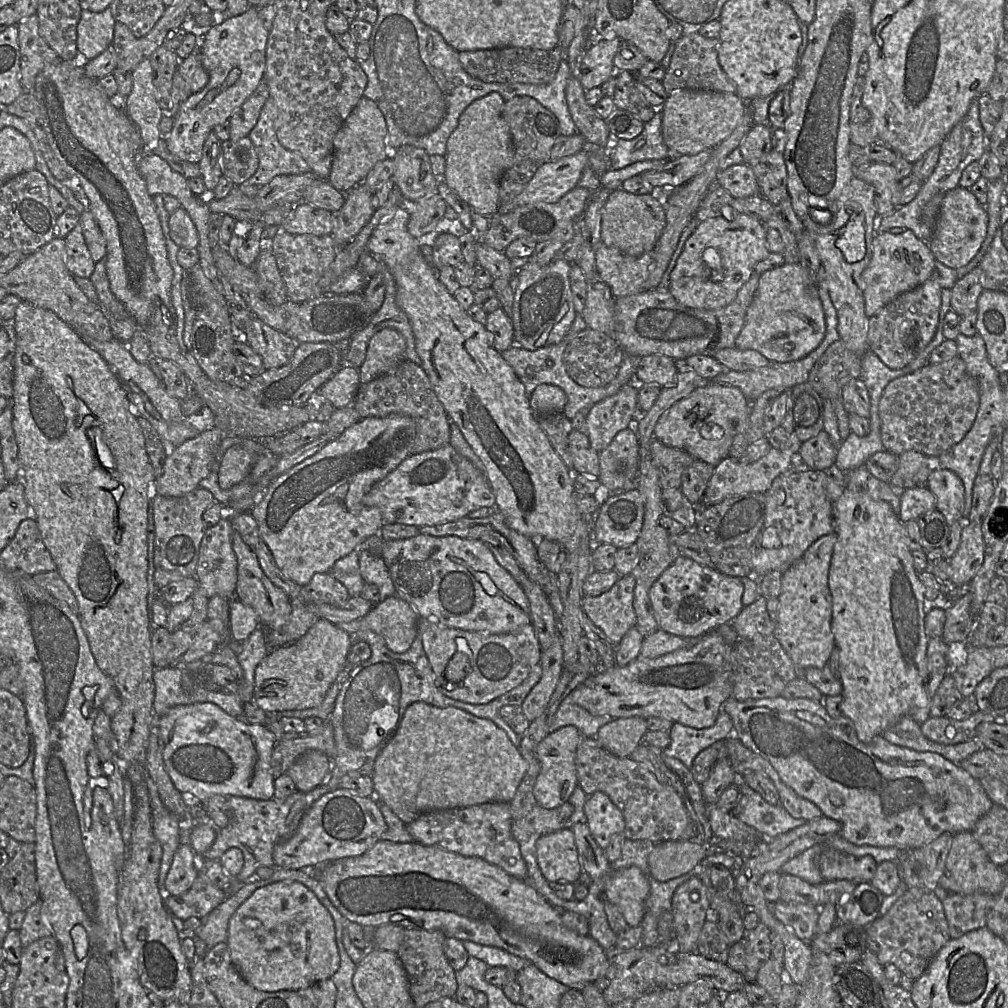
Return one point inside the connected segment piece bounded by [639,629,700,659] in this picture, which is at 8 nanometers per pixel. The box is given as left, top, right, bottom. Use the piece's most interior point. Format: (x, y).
(660, 642)

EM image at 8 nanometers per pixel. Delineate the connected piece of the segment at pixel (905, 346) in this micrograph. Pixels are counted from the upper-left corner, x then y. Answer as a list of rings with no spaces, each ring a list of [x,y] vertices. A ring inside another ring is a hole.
[[[936,269],[932,276],[917,288],[904,292],[869,318],[870,349],[893,370],[913,362],[935,336],[941,310],[940,279]]]

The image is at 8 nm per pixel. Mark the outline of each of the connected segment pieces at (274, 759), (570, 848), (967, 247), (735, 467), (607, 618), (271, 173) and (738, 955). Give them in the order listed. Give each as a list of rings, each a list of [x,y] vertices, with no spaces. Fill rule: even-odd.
[[[329,721],[317,735],[284,733],[272,751],[270,771],[273,777],[276,779],[286,773],[298,757],[311,750],[321,751],[330,759],[334,757],[334,731]]]
[[[561,829],[541,836],[535,845],[537,864],[549,883],[575,883],[582,871],[574,833]]]
[[[958,186],[944,194],[928,245],[935,260],[949,268],[959,269],[966,266],[979,252],[986,238],[987,228],[986,207],[978,202],[969,189]]]
[[[773,447],[766,455],[755,462],[741,462],[738,458],[727,456],[714,467],[713,474],[702,498],[702,506],[717,504],[726,498],[743,493],[767,492],[775,478],[794,466],[794,459],[795,456],[791,453],[784,453]]]
[[[629,574],[621,576],[608,591],[599,596],[582,597],[583,612],[603,631],[614,647],[637,624],[633,605],[635,586],[636,580]]]
[[[269,97],[262,107],[256,125],[248,135],[258,156],[258,167],[242,185],[262,187],[279,175],[303,174],[311,171],[299,153],[290,151],[280,144],[274,129],[275,117],[276,105]]]
[[[762,922],[752,930],[746,930],[737,943],[730,945],[727,964],[740,973],[747,983],[756,982],[757,974],[764,962],[771,957],[771,931]]]

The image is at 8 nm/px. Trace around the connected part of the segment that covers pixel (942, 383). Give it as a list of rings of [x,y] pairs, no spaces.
[[[958,356],[940,364],[928,364],[892,380],[879,403],[881,440],[885,451],[896,456],[918,451],[929,458],[938,458],[971,429],[979,403],[979,385]]]

